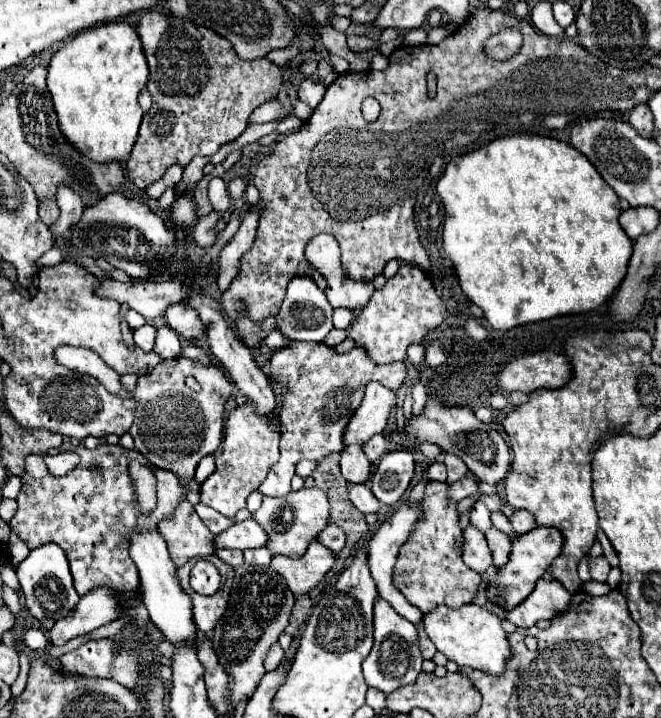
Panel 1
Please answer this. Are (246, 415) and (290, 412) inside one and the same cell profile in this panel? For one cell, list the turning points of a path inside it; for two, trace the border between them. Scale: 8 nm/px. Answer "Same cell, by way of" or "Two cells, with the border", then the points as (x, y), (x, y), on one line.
Two cells, with the border (272, 468), (280, 459), (280, 412), (283, 404), (282, 398), (288, 392), (288, 388), (286, 388), (285, 384), (275, 381), (271, 376)

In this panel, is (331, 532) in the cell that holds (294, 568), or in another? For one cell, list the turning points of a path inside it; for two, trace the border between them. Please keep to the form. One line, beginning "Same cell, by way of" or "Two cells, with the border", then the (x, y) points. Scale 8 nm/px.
Two cells, with the border (317, 539), (323, 545), (325, 545), (325, 547), (328, 547), (331, 551), (333, 551), (333, 553), (336, 554)

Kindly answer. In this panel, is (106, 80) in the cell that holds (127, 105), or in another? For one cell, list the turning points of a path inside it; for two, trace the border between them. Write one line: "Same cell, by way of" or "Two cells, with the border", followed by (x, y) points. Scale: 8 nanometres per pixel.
Same cell, by way of (121, 89)

